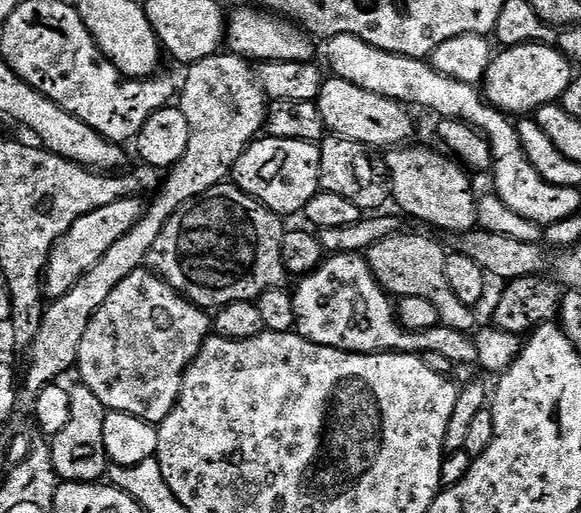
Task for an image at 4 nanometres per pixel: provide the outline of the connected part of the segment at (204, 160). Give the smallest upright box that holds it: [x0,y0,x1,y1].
[18,50,270,409]

